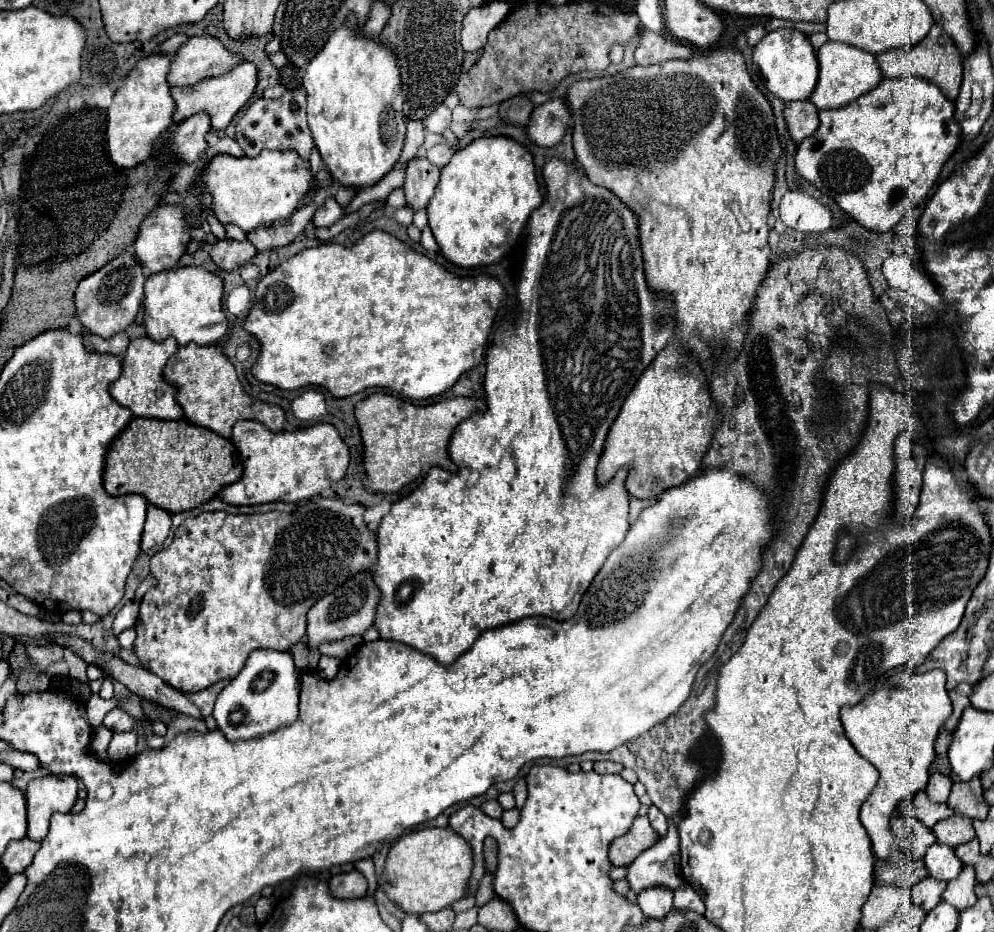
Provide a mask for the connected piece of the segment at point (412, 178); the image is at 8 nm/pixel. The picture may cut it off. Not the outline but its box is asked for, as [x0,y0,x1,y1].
[404,158,440,210]

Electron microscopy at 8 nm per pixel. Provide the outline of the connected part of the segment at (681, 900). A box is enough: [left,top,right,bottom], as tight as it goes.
[674,882,704,914]

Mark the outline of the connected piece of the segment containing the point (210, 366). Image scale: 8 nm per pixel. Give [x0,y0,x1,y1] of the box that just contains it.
[164,344,286,438]

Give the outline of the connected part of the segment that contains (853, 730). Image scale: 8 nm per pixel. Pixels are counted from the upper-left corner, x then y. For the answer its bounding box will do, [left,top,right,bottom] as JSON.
[840,670,952,858]

